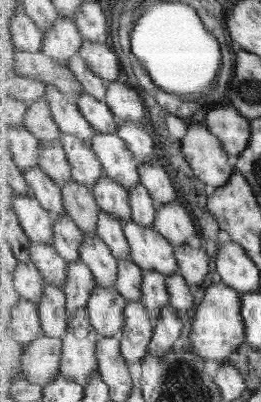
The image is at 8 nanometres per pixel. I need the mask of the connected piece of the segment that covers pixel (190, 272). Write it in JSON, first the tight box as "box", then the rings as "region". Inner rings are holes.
{"box":[175,245,210,289],"region":[[[182,245],[176,247],[175,257],[178,260],[180,274],[188,286],[197,289],[206,282],[206,275],[210,271],[210,259],[206,251],[201,247],[192,249],[188,245]]]}

